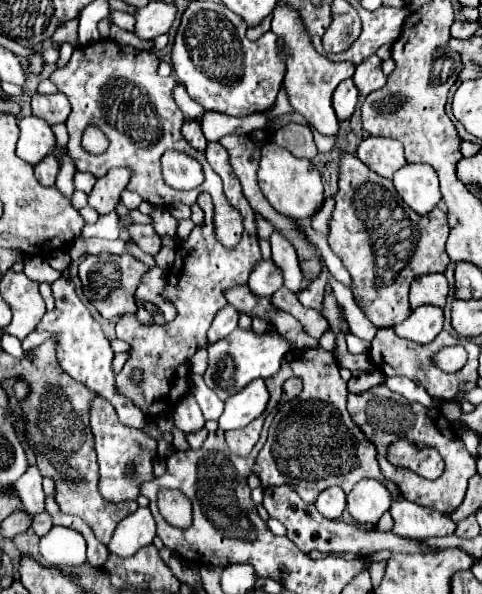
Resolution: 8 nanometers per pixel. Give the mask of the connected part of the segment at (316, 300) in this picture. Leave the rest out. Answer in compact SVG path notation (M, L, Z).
M324 265L320 276L298 294L298 300L304 307L321 312L329 276L328 268Z

